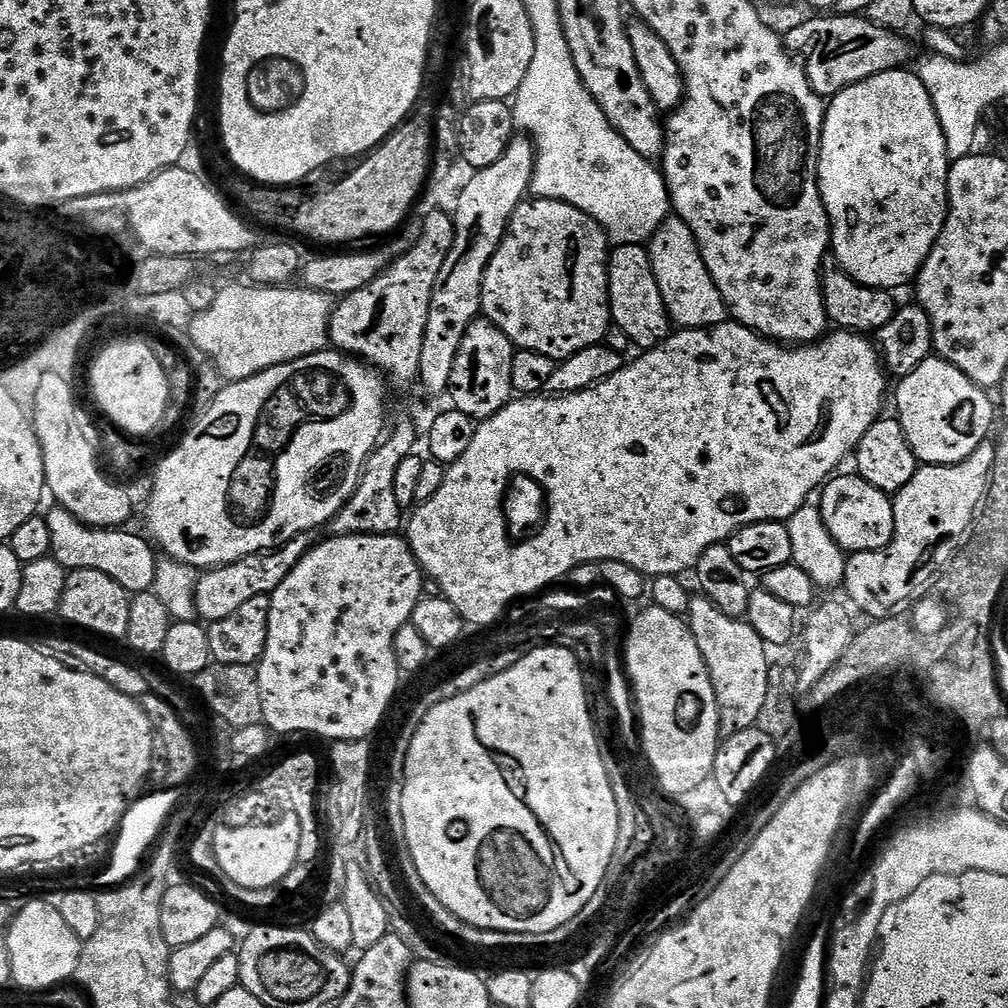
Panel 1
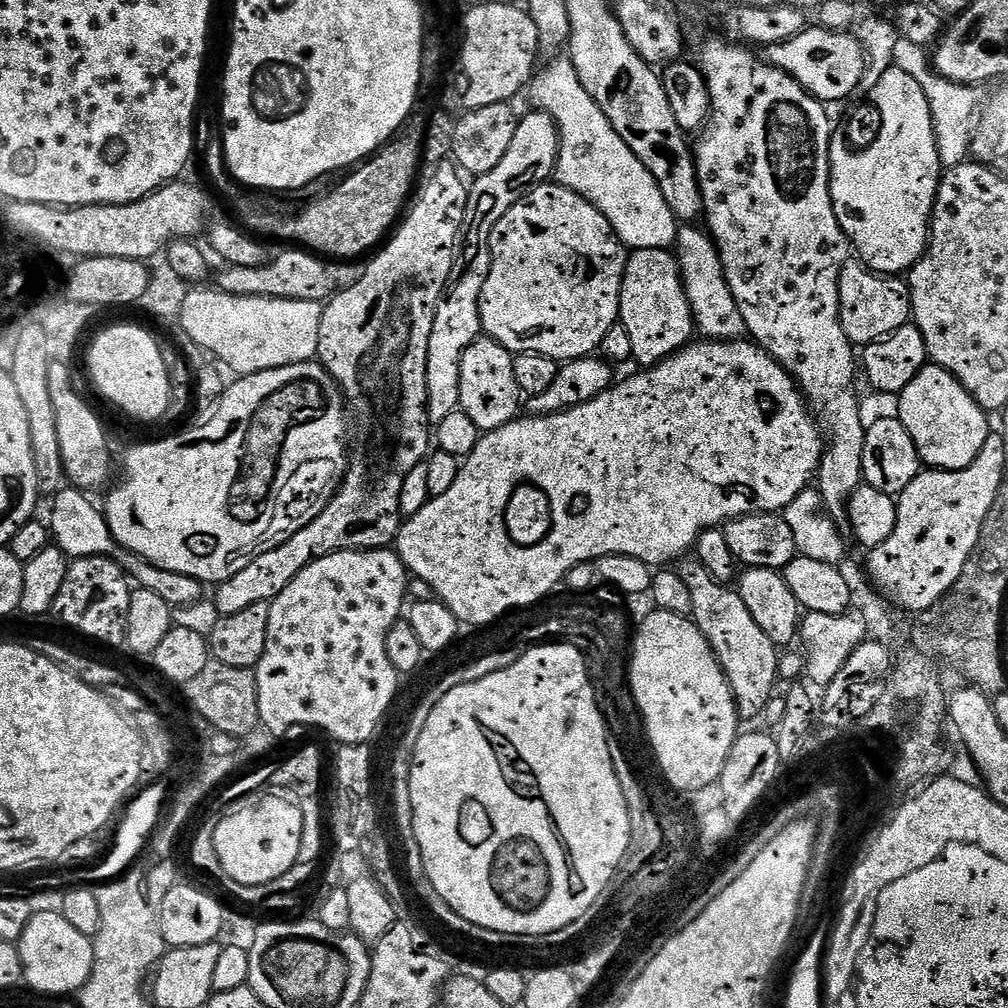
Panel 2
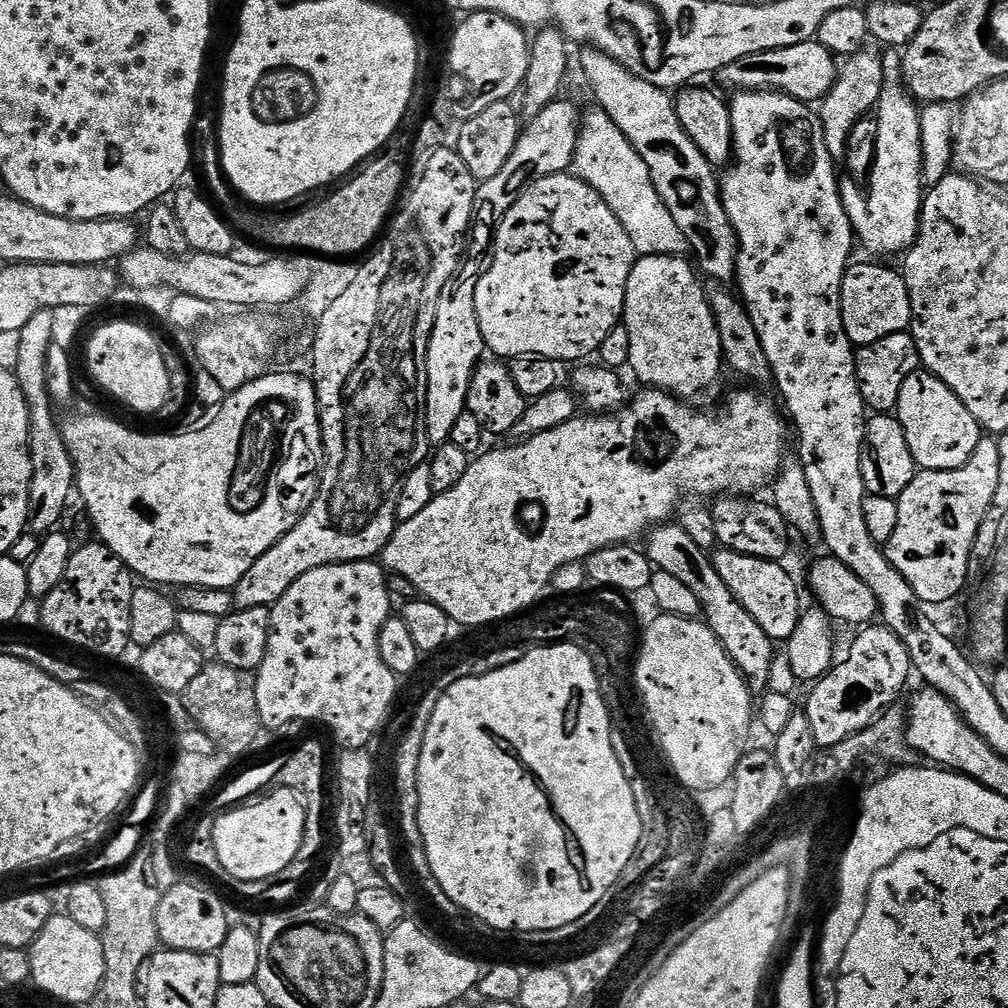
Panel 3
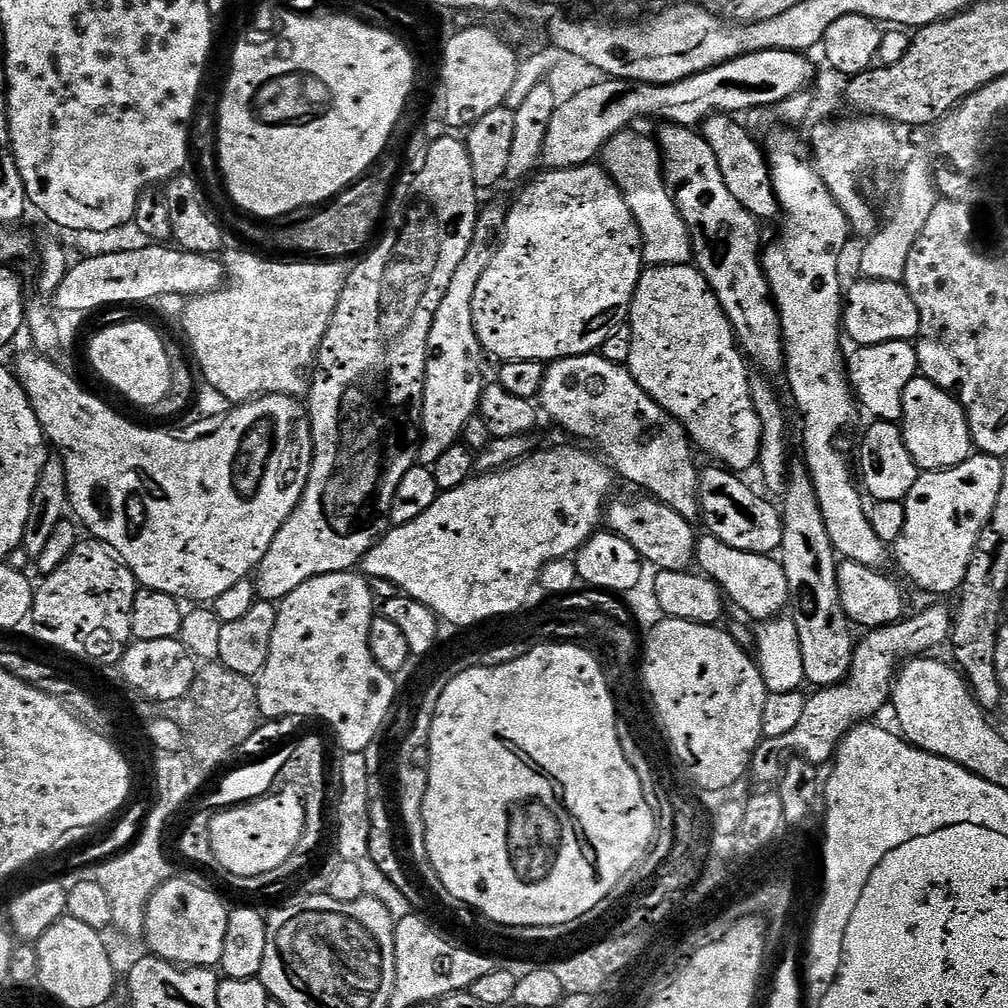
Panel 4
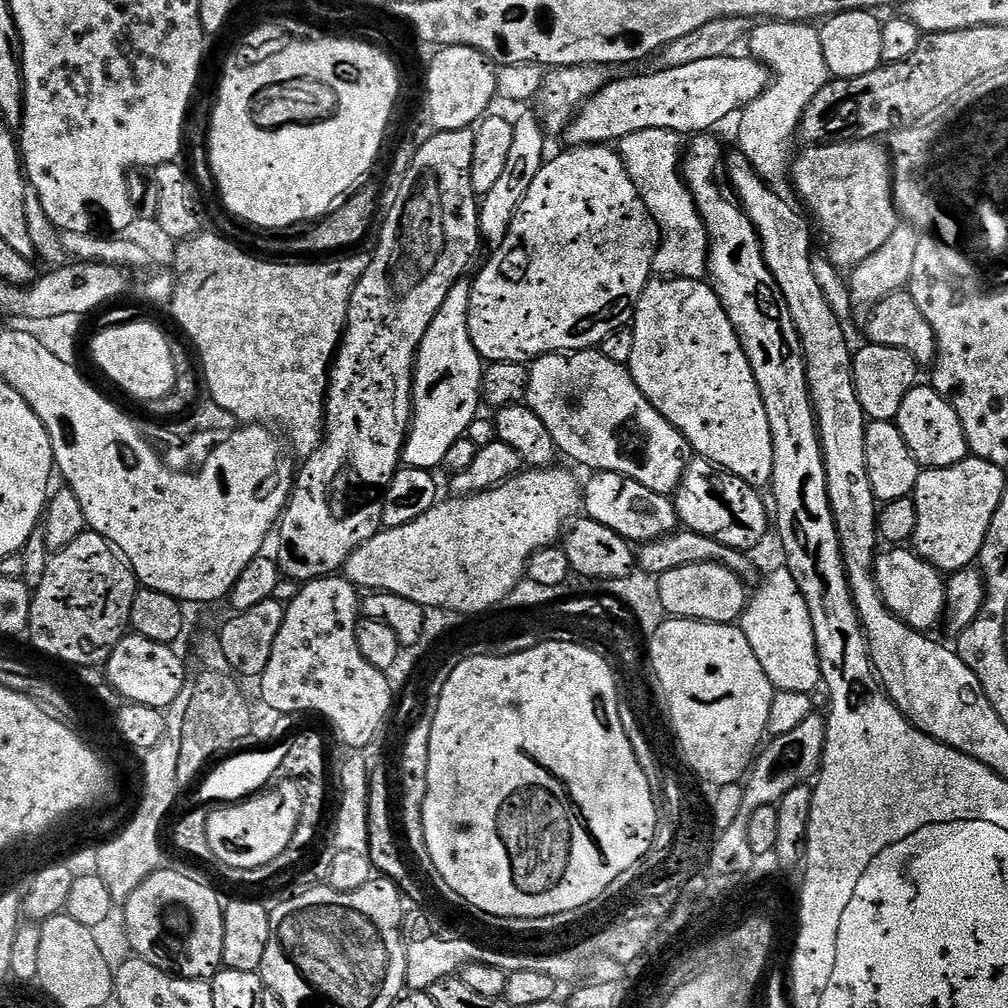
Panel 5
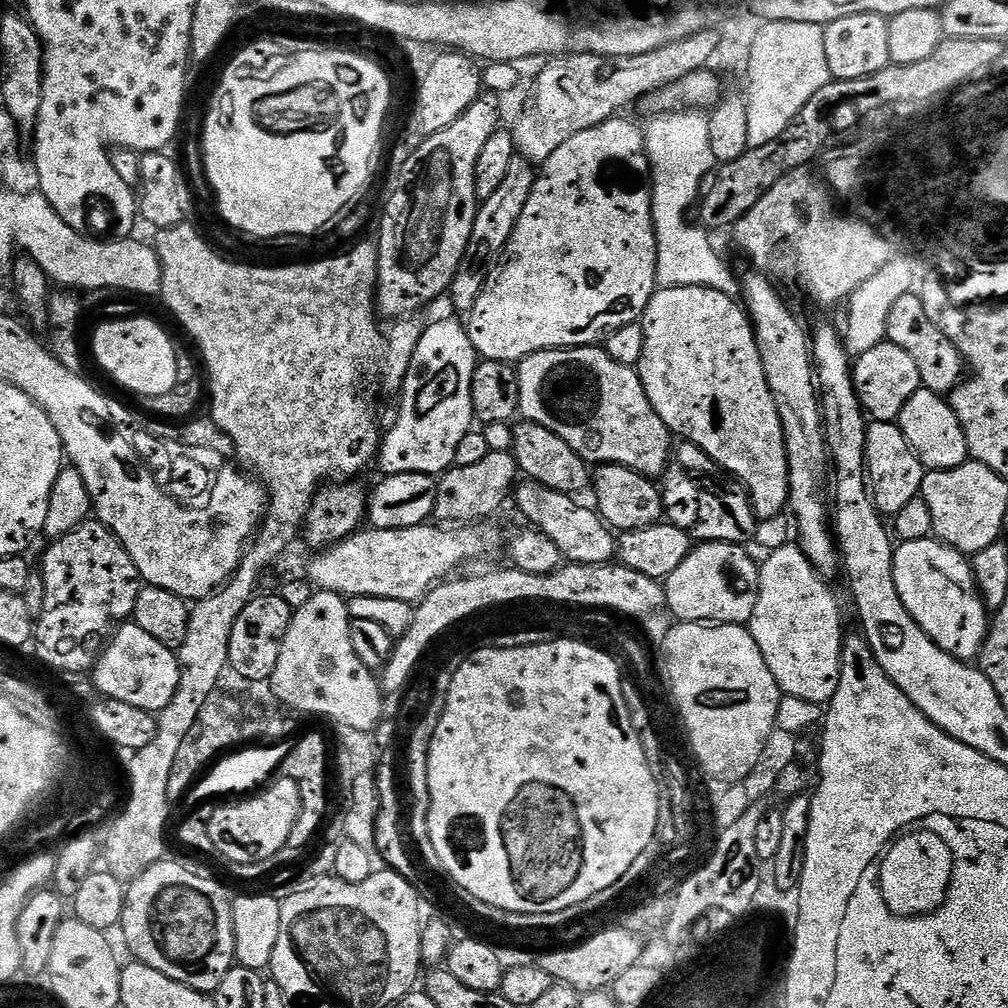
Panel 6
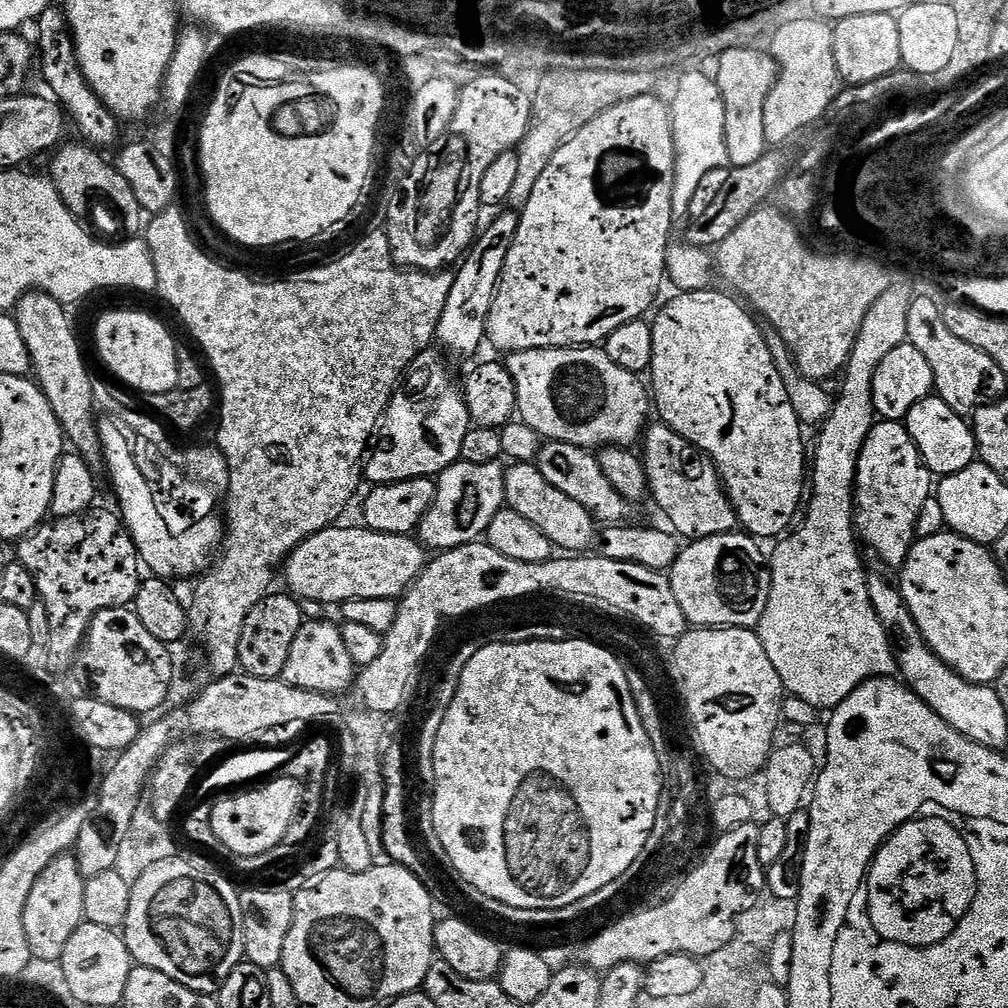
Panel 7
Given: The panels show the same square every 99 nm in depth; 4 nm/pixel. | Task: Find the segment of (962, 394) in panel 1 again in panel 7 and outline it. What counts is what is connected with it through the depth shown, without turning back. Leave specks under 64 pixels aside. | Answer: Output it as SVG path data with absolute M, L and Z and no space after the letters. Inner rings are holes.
M935 394L915 404L902 423L908 429L920 460L933 477L943 478L958 474L958 470L966 470L966 466L977 459L976 436L972 432L971 423L961 413L946 406L946 402L942 402Z

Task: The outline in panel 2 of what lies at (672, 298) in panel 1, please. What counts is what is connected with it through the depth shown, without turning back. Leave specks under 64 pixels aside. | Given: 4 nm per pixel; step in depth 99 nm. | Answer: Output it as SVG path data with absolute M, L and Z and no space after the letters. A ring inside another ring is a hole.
M696 226L681 227L676 233L674 255L699 335L701 332L704 335L701 337L712 342L745 339L748 336L748 327L742 318L742 310L738 310L738 302L734 302L734 294L730 294L730 286L724 277L724 267L711 235L704 230L699 232Z

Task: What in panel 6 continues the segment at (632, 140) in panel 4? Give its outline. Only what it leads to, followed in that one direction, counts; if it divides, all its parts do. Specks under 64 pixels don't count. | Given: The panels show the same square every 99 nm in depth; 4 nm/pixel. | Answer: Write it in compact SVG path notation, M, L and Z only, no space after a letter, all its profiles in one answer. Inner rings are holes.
M673 110L659 115L646 128L652 220L656 223L656 282L662 288L713 288L736 298L742 292L738 276L736 280L731 266L724 261L723 254L712 245L712 240L708 237L711 235L699 223L691 224L688 221L688 211L691 210L692 203L695 205L701 199L702 189L710 176L708 171L713 167L712 172L718 164L712 149L712 125L708 116L700 120L703 114L703 111L694 110L688 116L684 110Z

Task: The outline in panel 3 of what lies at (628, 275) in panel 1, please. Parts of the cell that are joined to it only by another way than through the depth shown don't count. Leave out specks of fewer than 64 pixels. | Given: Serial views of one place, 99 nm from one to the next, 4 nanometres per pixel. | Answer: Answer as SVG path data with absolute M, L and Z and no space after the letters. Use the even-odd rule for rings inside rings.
M640 256L636 259L626 282L622 323L626 334L630 334L628 368L644 383L641 385L670 392L685 402L692 402L695 396L710 391L719 382L720 371L725 371L726 361L708 292L700 285L697 269L693 265L692 269L686 261L684 256Z

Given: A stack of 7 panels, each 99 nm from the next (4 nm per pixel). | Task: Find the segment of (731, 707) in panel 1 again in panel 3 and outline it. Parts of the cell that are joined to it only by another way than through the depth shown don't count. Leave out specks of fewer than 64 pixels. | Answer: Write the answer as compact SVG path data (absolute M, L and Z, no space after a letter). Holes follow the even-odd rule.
M665 522L653 528L651 532L647 533L647 540L646 555L653 565L658 566L661 572L674 574L674 578L680 579L694 593L694 598L698 598L703 623L707 624L712 633L719 638L726 654L734 662L734 666L744 675L749 692L753 694L767 693L770 682L770 666L774 655L774 649L772 649L774 642L768 637L766 630L762 630L762 626L758 626L758 622L754 622L754 618L750 618L750 614L746 614L746 606L742 606L742 602L738 602L734 598L734 594L730 594L726 582L722 582L722 578L718 578L718 570L714 570L711 555L705 549L700 548L698 542L694 542L694 538L690 538L690 534L686 534L686 530L679 522Z

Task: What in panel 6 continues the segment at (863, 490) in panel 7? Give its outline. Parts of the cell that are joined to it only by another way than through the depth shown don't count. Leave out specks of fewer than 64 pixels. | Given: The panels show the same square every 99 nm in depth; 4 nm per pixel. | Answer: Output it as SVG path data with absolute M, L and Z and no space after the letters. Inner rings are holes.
M886 420L869 423L866 434L866 458L876 509L885 517L895 518L902 510L902 506L906 506L906 502L920 496L926 469L919 458L912 453L912 448L906 442L899 423Z

